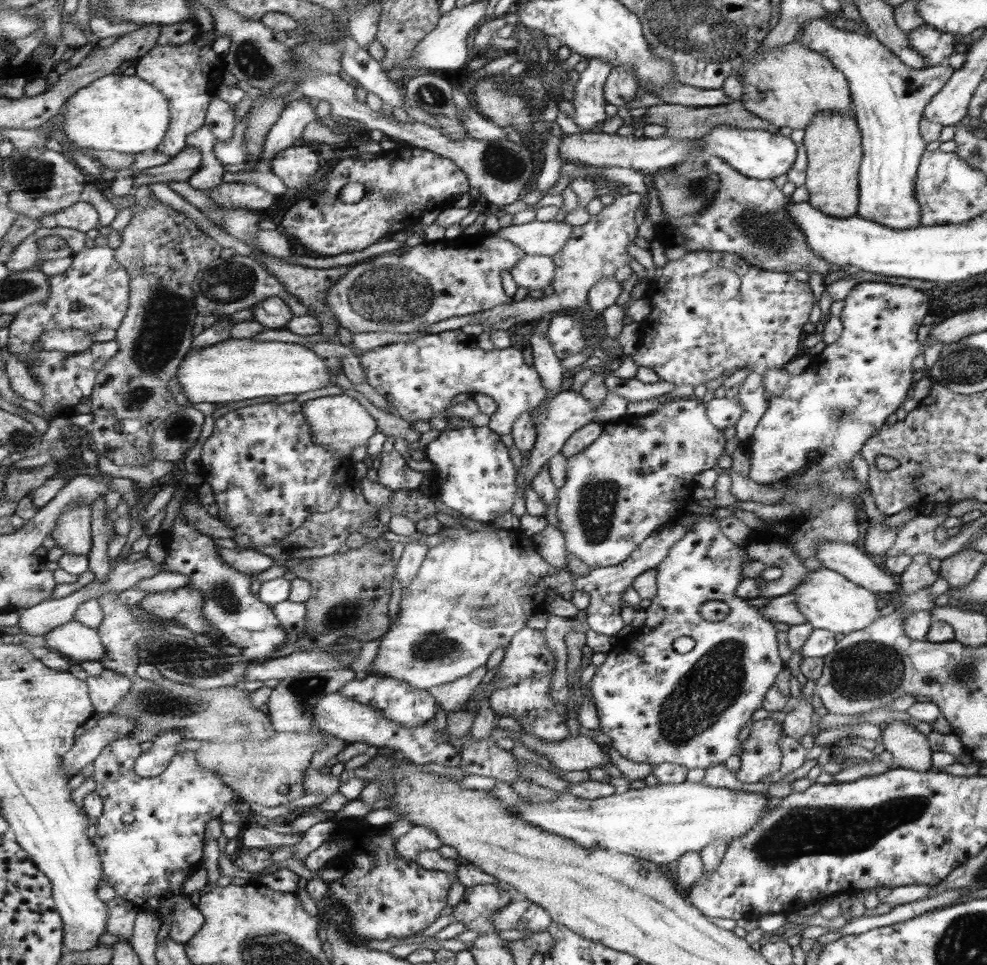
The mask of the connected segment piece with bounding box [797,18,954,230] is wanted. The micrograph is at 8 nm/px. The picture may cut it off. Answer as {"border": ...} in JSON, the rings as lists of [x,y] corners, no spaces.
{"border":[[[814,18],[807,20],[799,30],[797,39],[826,55],[838,70],[849,79],[849,90],[852,92],[853,116],[857,118],[861,130],[861,144],[863,158],[860,168],[860,204],[858,217],[882,223],[884,226],[896,230],[916,228],[921,225],[922,206],[917,198],[917,174],[921,166],[921,159],[927,153],[927,143],[920,135],[919,125],[923,119],[925,109],[933,97],[941,92],[946,81],[953,76],[954,68],[948,62],[944,65],[931,66],[922,70],[906,66],[898,55],[883,44],[875,36],[835,28],[826,19]]]}

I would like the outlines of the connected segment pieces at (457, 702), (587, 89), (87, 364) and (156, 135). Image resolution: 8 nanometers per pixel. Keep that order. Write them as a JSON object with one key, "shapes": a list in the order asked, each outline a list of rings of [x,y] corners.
{"shapes":[[[[482,666],[481,669],[474,670],[474,673],[468,674],[465,678],[458,678],[458,681],[429,689],[427,692],[437,699],[446,713],[458,712],[461,708],[465,708],[474,689],[482,683],[487,672],[486,666]]],[[[589,58],[587,68],[578,74],[578,82],[574,87],[574,117],[572,120],[581,131],[591,131],[593,128],[602,130],[602,123],[609,117],[604,113],[605,101],[603,90],[605,82],[608,80],[613,70],[613,66],[601,58]]],[[[115,340],[108,342],[94,341],[91,344],[91,348],[84,352],[68,353],[42,349],[38,352],[18,356],[18,360],[23,361],[28,366],[30,374],[32,374],[36,383],[42,386],[44,398],[38,404],[42,408],[46,420],[64,416],[62,411],[58,415],[52,415],[52,408],[56,408],[56,406],[62,406],[62,408],[76,406],[76,404],[80,404],[80,398],[88,398],[95,389],[96,380],[100,376],[101,370],[117,354],[119,348],[120,344]]],[[[132,71],[110,73],[77,90],[64,106],[64,135],[76,148],[140,154],[158,149],[172,123],[169,99]]]]}

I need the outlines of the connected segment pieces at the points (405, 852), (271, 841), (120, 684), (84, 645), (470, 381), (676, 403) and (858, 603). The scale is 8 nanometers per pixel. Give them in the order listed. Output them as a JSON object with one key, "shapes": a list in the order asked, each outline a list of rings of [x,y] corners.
{"shapes":[[[[413,826],[408,833],[396,839],[397,853],[406,860],[415,861],[423,850],[439,849],[442,846],[440,837],[421,826]]],[[[256,822],[247,825],[241,830],[241,835],[239,835],[241,849],[270,849],[290,846],[296,844],[300,839],[302,839],[301,835],[296,833],[280,834]]],[[[106,670],[100,677],[88,676],[86,682],[89,684],[90,699],[100,717],[120,704],[132,685],[128,677],[112,670]]],[[[74,618],[46,633],[46,647],[60,652],[78,664],[87,661],[102,661],[106,655],[105,646],[97,630],[86,627]]],[[[461,328],[447,330],[438,334],[428,333],[418,338],[409,338],[402,342],[394,342],[388,346],[381,346],[368,352],[363,352],[359,359],[365,370],[368,383],[382,396],[398,409],[398,416],[408,422],[419,420],[430,421],[434,415],[450,409],[452,400],[458,394],[471,394],[476,392],[490,395],[497,404],[498,410],[490,422],[490,430],[496,434],[510,434],[513,430],[514,421],[517,421],[525,413],[533,413],[541,402],[545,400],[549,390],[542,382],[541,375],[528,365],[522,358],[522,351],[516,347],[507,349],[483,350],[477,345],[477,337],[465,334]]],[[[674,398],[648,416],[605,423],[596,441],[566,459],[565,485],[557,490],[558,528],[563,534],[559,542],[591,569],[620,565],[648,540],[650,533],[675,523],[690,511],[694,476],[714,468],[722,452],[722,429],[706,418],[700,399]]],[[[826,567],[811,570],[790,593],[795,594],[796,606],[807,624],[814,629],[834,632],[834,635],[848,635],[866,629],[881,618],[881,595],[850,582],[845,575]]]]}

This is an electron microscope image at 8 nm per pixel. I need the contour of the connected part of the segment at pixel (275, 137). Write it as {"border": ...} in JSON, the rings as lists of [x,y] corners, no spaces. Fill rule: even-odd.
{"border":[[[304,97],[292,101],[284,108],[280,120],[274,123],[266,137],[265,152],[262,153],[257,170],[270,170],[274,155],[301,141],[306,125],[317,118],[315,105],[314,100]]]}

